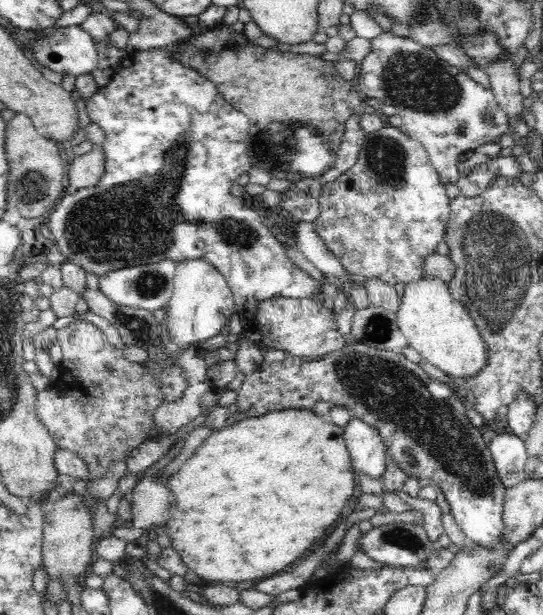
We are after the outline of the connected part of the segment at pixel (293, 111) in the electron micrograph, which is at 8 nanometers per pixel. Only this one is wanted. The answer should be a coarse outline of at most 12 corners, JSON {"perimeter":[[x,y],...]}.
{"perimeter":[[206,28],[168,46],[249,119],[253,166],[284,178],[306,127],[332,158],[355,81],[320,55]]}

